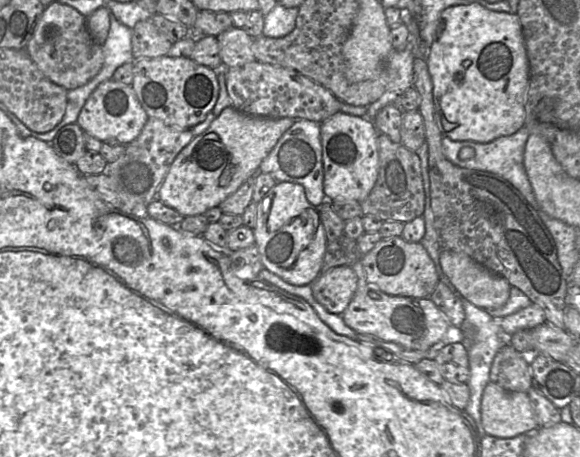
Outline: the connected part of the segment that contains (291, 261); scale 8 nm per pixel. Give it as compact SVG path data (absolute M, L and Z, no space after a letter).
M277 182L276 185L269 190L269 192L257 205L257 219L253 231L255 237L255 245L260 252L261 261L264 267L270 272L282 278L284 281L293 285L311 285L322 272L323 258L327 246L326 235L319 213L319 207L315 207L309 203L306 198L304 187L302 185L293 182Z

